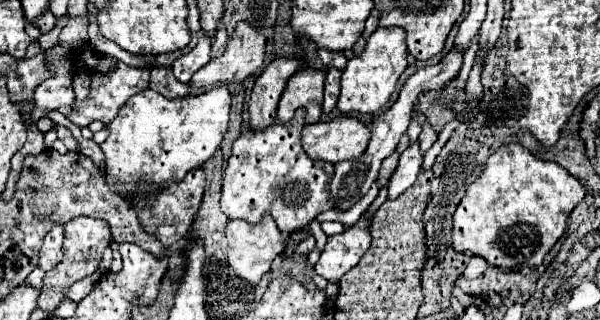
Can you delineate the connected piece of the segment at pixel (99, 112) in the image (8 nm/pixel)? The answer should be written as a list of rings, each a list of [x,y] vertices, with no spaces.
[[[118,62],[110,76],[92,78],[90,96],[82,104],[74,106],[74,112],[70,112],[68,118],[80,128],[88,126],[92,120],[110,124],[130,96],[148,88],[148,76],[150,68],[130,68]]]

